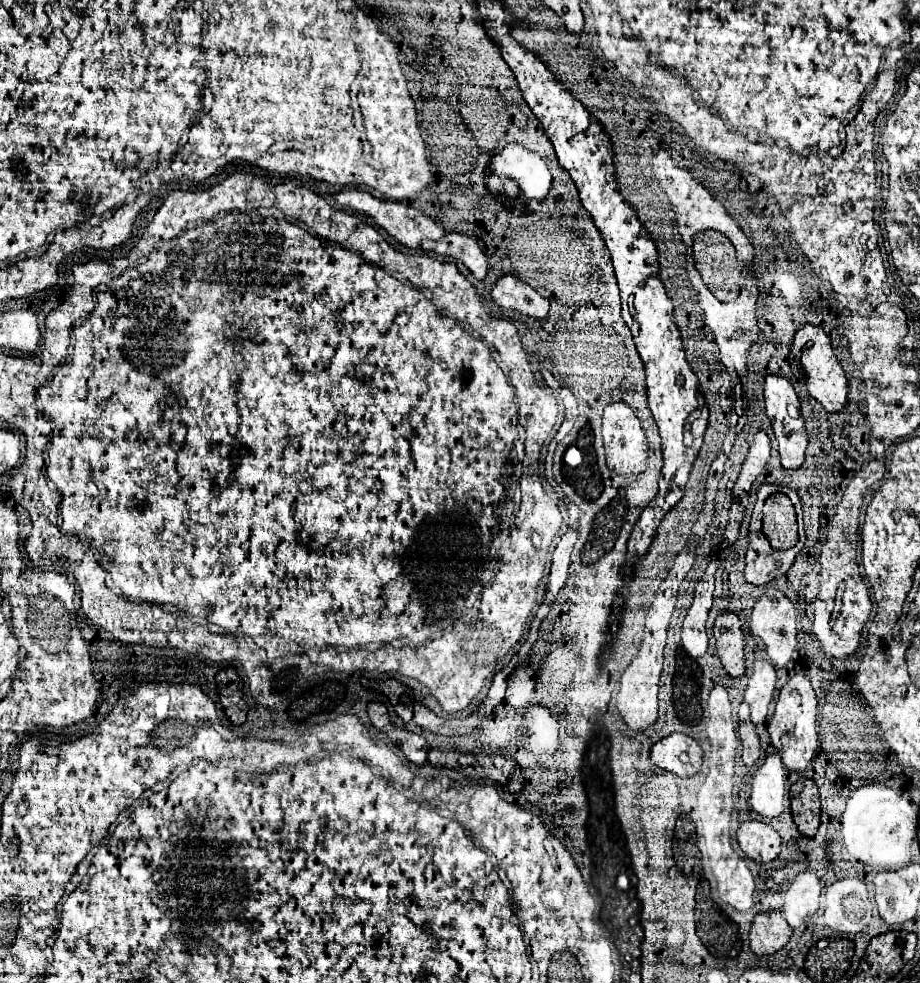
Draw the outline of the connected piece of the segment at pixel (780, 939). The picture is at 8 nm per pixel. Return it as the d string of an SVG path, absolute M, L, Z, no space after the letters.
M779 910L757 914L749 930L751 952L757 956L775 954L789 942L791 932L793 932L791 926L785 922Z

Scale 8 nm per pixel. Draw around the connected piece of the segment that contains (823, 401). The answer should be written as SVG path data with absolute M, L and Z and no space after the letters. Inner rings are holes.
M803 326L797 330L795 334L795 342L791 346L791 352L795 354L795 358L799 358L801 370L805 372L805 384L809 388L809 394L825 408L825 412L841 412L847 406L847 376L845 370L841 368L837 356L833 354L833 346L829 336L817 328L817 326Z

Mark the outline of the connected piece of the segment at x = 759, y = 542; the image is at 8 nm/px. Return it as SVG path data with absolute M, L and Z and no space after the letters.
M749 534L749 548L745 554L747 582L761 586L771 582L777 576L783 576L791 568L799 550L801 550L801 544L797 544L791 550L779 552L779 550L773 550L771 544L765 538L761 538L761 534Z

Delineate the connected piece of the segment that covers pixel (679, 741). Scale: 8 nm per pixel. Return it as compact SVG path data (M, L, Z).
M669 734L651 748L651 762L679 778L691 778L700 772L703 751L692 736Z

